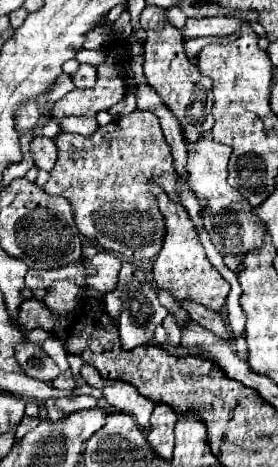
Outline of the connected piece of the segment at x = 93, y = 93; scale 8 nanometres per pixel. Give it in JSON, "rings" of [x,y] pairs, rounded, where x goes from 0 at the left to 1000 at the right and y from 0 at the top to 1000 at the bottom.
{"rings":[[[381,116],[374,133],[345,141],[345,154],[345,184],[270,188],[266,197],[237,201],[216,218],[201,218],[180,253],[216,261],[230,248],[345,248],[360,236],[388,236],[446,206],[453,180],[432,167],[439,150],[403,116]]]}

